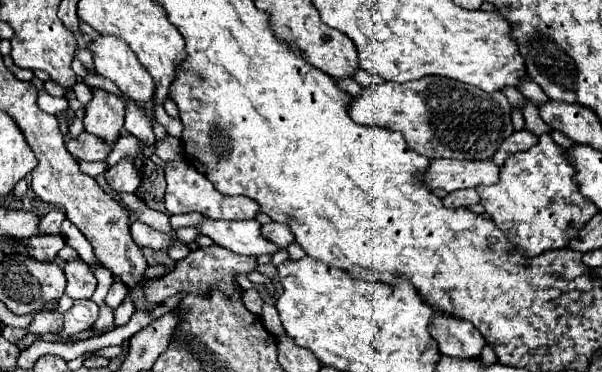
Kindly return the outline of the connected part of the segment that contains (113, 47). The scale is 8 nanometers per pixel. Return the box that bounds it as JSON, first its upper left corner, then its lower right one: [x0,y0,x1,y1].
[90,35,154,103]

